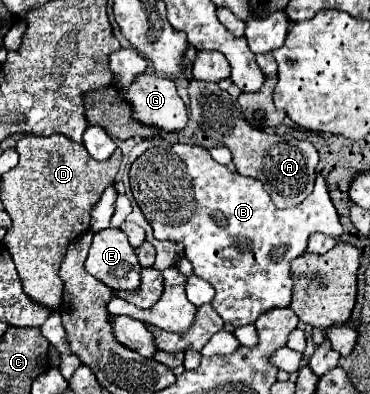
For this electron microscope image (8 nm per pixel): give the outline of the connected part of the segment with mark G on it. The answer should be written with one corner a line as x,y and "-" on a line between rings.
139,74
131,86
121,86
117,80
113,80
113,86
117,88
119,96
131,104
133,108
133,120
145,124
145,126
155,126
163,132
181,132
187,126
187,106
185,102
179,98
173,80
157,76
157,74

